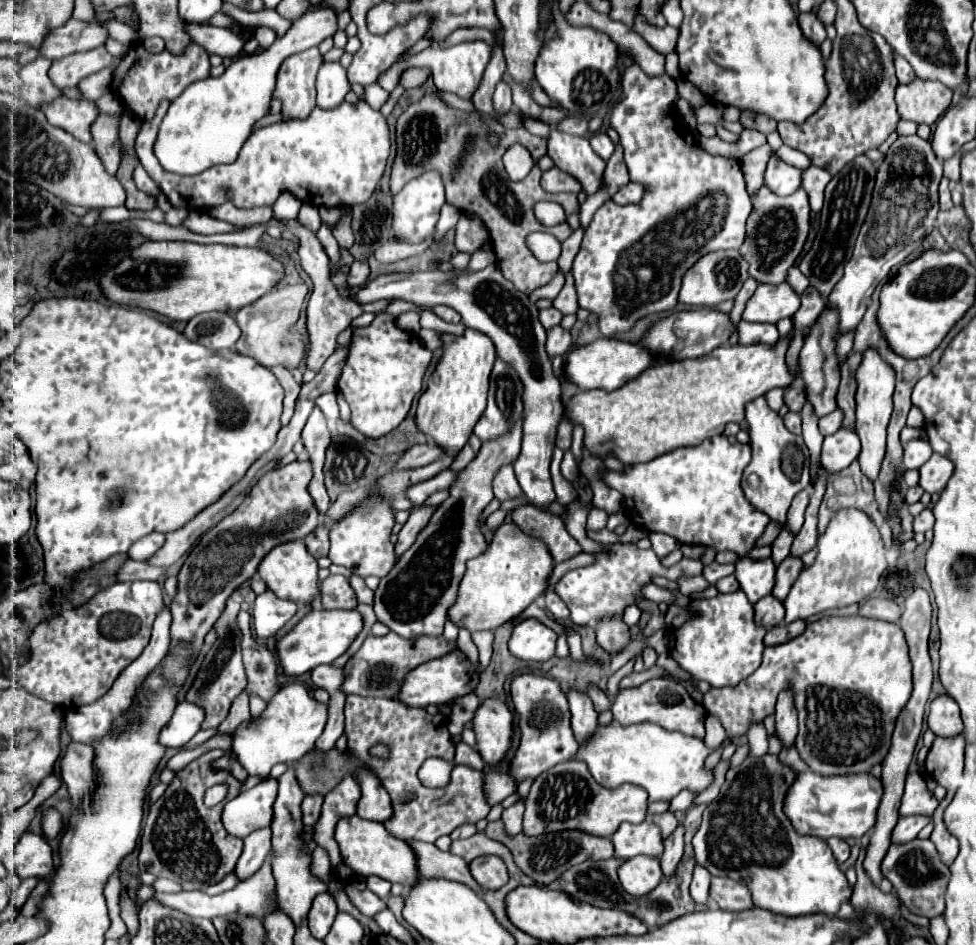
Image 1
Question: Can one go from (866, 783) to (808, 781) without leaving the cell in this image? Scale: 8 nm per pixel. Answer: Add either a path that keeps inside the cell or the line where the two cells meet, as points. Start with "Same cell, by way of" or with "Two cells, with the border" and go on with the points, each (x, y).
Same cell, by way of (837, 790)

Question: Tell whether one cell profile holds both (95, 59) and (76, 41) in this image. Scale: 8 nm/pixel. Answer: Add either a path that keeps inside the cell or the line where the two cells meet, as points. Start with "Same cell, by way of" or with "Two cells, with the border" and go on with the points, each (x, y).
Two cells, with the border (53, 61), (60, 60), (71, 54), (96, 50), (101, 46), (105, 47)

